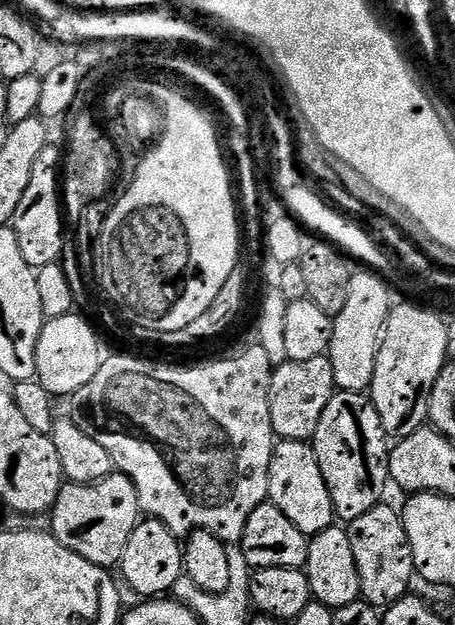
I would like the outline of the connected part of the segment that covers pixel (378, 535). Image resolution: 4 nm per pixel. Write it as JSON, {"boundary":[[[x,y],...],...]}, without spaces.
{"boundary":[[[389,503],[379,504],[359,519],[348,522],[347,532],[351,539],[351,551],[355,551],[355,567],[359,567],[361,597],[378,607],[394,605],[409,592],[409,584],[415,581],[413,552],[403,527],[400,512]]]}

